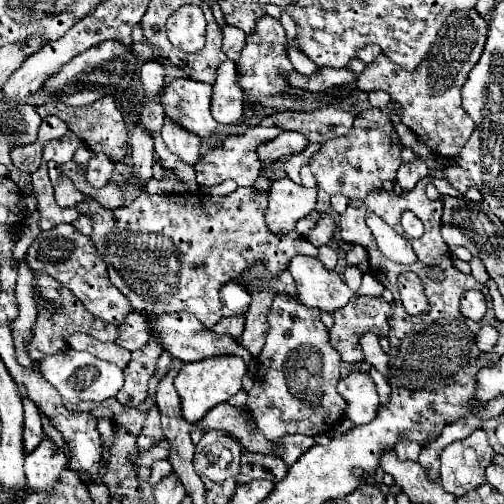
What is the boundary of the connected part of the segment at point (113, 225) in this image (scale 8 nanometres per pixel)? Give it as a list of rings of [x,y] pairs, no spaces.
[[[238,188],[236,192],[228,196],[208,196],[208,194],[150,194],[140,192],[140,196],[130,202],[128,206],[108,210],[100,204],[92,202],[92,240],[102,256],[102,260],[108,264],[108,274],[112,284],[118,290],[124,290],[130,304],[138,312],[148,314],[172,314],[174,310],[184,310],[192,316],[196,316],[206,328],[212,328],[222,318],[222,306],[220,306],[220,288],[222,284],[236,280],[240,272],[244,272],[254,260],[266,262],[268,270],[278,276],[284,268],[288,268],[292,256],[296,254],[308,254],[316,256],[318,248],[312,246],[304,236],[296,234],[294,230],[288,234],[272,234],[268,230],[268,224],[264,222],[264,210],[268,208],[268,194],[260,194],[258,190]]]

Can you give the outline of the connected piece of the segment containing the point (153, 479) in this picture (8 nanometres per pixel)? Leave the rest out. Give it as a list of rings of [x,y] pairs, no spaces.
[[[160,460],[160,462],[154,462],[152,464],[152,474],[148,478],[148,484],[156,484],[158,480],[162,480],[164,476],[172,474],[172,464],[168,460]]]

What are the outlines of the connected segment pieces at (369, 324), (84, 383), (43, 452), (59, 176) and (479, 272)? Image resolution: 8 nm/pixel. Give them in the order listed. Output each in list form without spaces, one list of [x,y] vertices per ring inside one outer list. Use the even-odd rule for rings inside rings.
[[[356,296],[352,298],[352,302],[348,302],[348,306],[336,310],[334,326],[328,330],[330,344],[340,352],[344,362],[360,362],[364,360],[364,354],[358,346],[358,336],[364,332],[388,336],[388,318],[390,318],[390,304],[382,296]]]
[[[72,348],[42,358],[40,372],[58,390],[62,402],[102,402],[114,396],[124,384],[124,374],[116,364],[100,360],[88,352],[76,352]]]
[[[42,440],[34,452],[26,456],[24,472],[32,492],[52,494],[60,482],[60,472],[66,468],[68,460],[62,450],[56,448],[52,440]]]
[[[48,164],[48,172],[50,172],[50,180],[54,186],[54,196],[56,196],[58,206],[68,208],[68,206],[76,206],[84,200],[90,200],[86,194],[80,194],[80,190],[76,190],[72,180],[68,176],[64,176],[56,164]]]
[[[472,258],[470,260],[470,266],[472,266],[472,276],[478,280],[478,282],[482,282],[482,284],[488,284],[488,272],[484,270],[484,262],[480,262],[478,258]]]

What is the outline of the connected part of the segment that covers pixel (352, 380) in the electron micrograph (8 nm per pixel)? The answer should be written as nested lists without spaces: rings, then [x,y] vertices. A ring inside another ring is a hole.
[[[360,370],[350,372],[346,378],[338,382],[338,392],[346,400],[346,417],[355,425],[371,422],[378,410],[378,392],[370,374]]]

